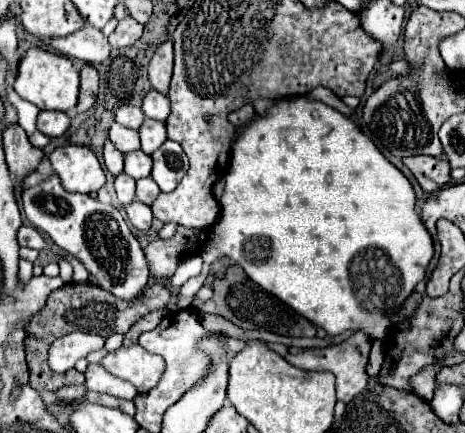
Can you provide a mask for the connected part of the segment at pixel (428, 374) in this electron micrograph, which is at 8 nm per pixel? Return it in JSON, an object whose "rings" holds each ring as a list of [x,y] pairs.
{"rings":[[[440,364],[434,366],[426,366],[424,370],[420,370],[420,374],[414,374],[410,378],[410,386],[414,388],[414,394],[420,396],[422,400],[430,402],[432,394],[434,394],[434,380],[436,380],[436,372],[440,370]]]}

